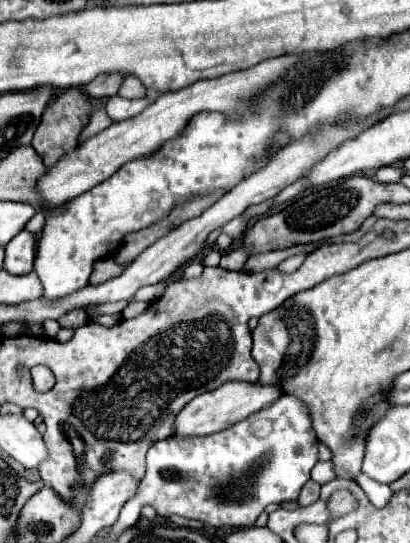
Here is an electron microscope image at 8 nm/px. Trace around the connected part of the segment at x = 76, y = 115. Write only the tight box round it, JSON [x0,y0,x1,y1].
[32,89,92,167]

